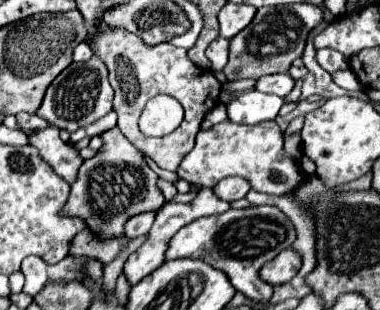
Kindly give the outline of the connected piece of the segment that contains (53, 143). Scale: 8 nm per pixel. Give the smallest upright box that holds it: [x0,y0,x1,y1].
[29,126,83,184]

